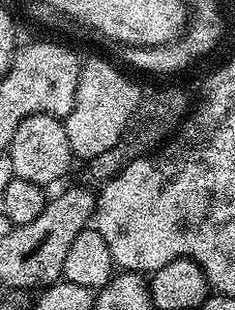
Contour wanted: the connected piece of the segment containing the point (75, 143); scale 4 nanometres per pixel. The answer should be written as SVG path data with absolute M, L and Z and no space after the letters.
M92 60L80 69L80 81L76 91L74 110L64 120L66 138L70 138L73 157L87 162L98 154L110 150L126 130L130 114L139 106L142 92L139 92L118 69L104 60Z

